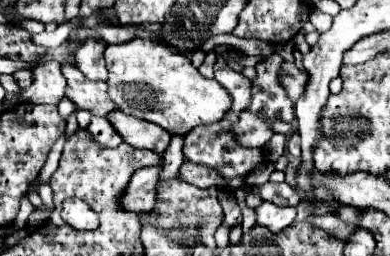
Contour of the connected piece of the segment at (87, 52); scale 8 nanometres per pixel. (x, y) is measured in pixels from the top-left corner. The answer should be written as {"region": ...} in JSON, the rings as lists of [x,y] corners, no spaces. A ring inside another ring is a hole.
{"region":[[[88,37],[80,43],[80,47],[74,53],[74,61],[78,65],[78,69],[90,77],[90,79],[98,79],[98,81],[106,81],[106,63],[104,63],[104,49],[106,43],[98,37]]]}

